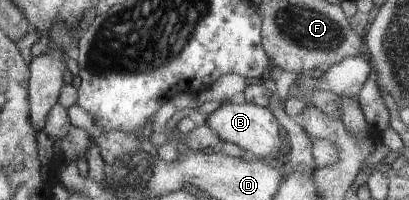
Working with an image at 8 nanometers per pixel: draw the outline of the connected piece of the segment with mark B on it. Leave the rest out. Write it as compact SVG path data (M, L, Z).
M230 101L222 103L211 112L205 124L223 142L234 143L244 151L253 153L256 158L267 157L270 163L276 162L277 152L280 145L278 140L278 128L276 118L264 104L254 101Z

